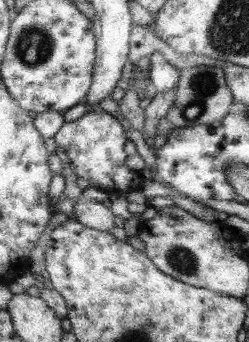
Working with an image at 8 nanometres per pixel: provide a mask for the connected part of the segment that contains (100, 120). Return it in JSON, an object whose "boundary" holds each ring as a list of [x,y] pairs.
{"boundary":[[[97,107],[91,112],[87,111],[73,122],[66,122],[55,135],[55,140],[65,150],[74,167],[75,175],[87,181],[94,181],[97,188],[109,195],[112,193],[125,195],[132,191],[142,191],[147,182],[140,171],[133,171],[126,165],[126,161],[128,161],[128,153],[124,149],[126,141],[128,141],[126,131],[122,127],[122,123],[104,109]]]}

